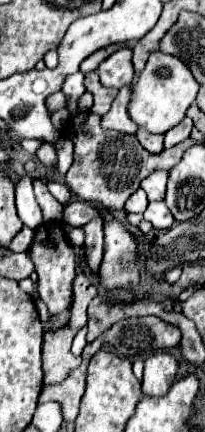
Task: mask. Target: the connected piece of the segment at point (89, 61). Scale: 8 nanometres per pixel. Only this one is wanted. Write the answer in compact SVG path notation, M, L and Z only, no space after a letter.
M121 43L121 45L109 45L109 47L103 47L103 49L95 51L95 55L89 55L89 57L81 63L81 71L83 71L83 73L95 71L103 59L107 59L111 53L115 53L115 51L121 49L121 47L129 47L129 45L127 45L127 43L125 43L125 45L123 45L123 43Z

